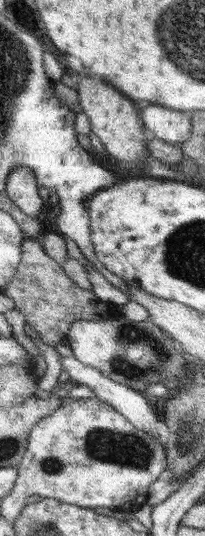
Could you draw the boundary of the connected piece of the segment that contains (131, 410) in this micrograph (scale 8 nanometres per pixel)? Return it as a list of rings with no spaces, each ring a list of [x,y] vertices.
[[[59,355],[61,361],[61,370],[69,374],[70,383],[75,385],[87,386],[95,394],[99,400],[110,404],[119,414],[122,414],[135,428],[159,437],[157,431],[157,421],[161,418],[157,417],[157,411],[151,407],[149,400],[144,397],[144,394],[137,390],[129,388],[119,384],[119,382],[113,381],[106,376],[103,376],[99,369],[91,368],[86,364],[79,362],[74,356]]]

